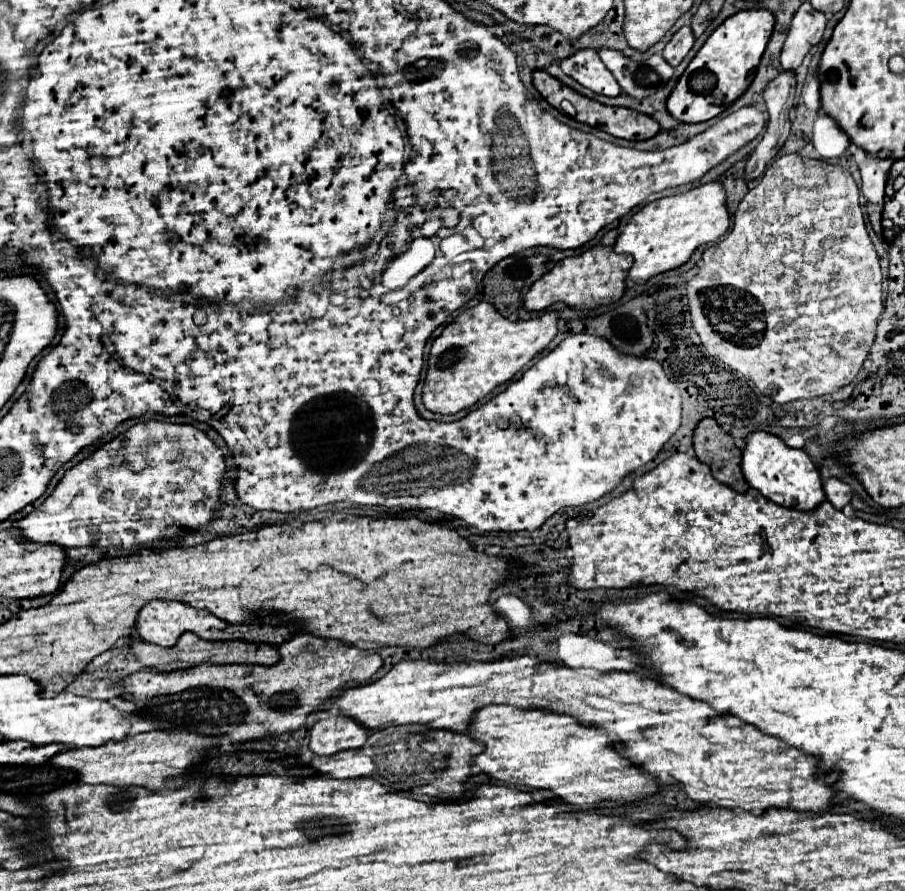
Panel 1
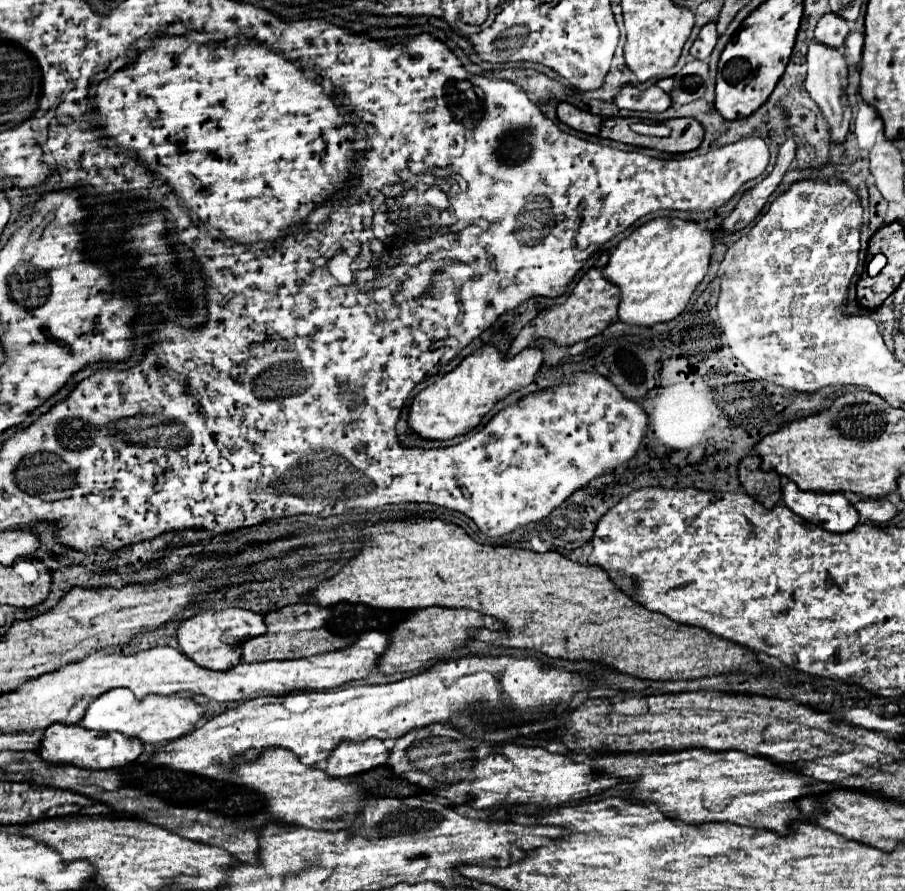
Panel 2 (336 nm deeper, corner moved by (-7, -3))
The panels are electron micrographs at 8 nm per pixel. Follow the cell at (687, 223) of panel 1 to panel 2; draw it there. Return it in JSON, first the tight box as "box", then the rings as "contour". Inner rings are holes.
{"box":[602,218,712,328],"contour":[[[654,218],[636,228],[612,252],[606,268],[602,270],[608,282],[616,284],[622,292],[618,318],[630,326],[652,328],[660,322],[670,322],[680,316],[696,286],[708,272],[712,252],[712,232],[696,222],[680,218]]]}

